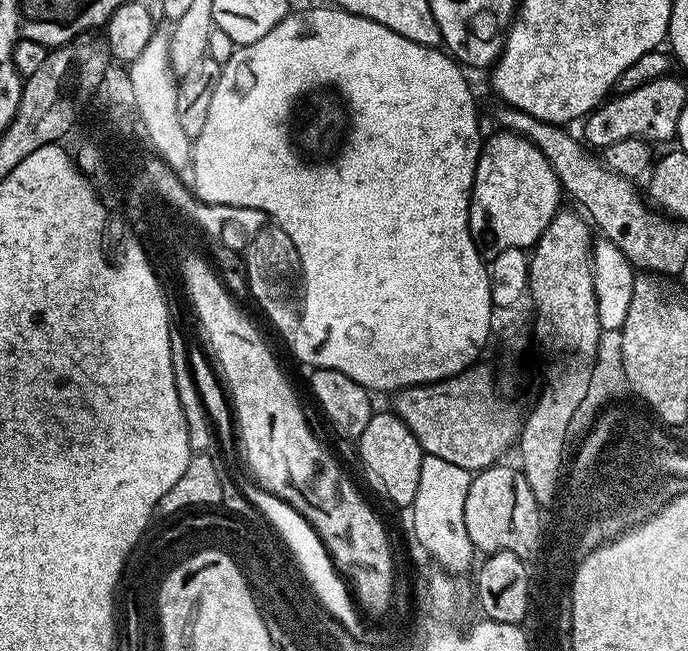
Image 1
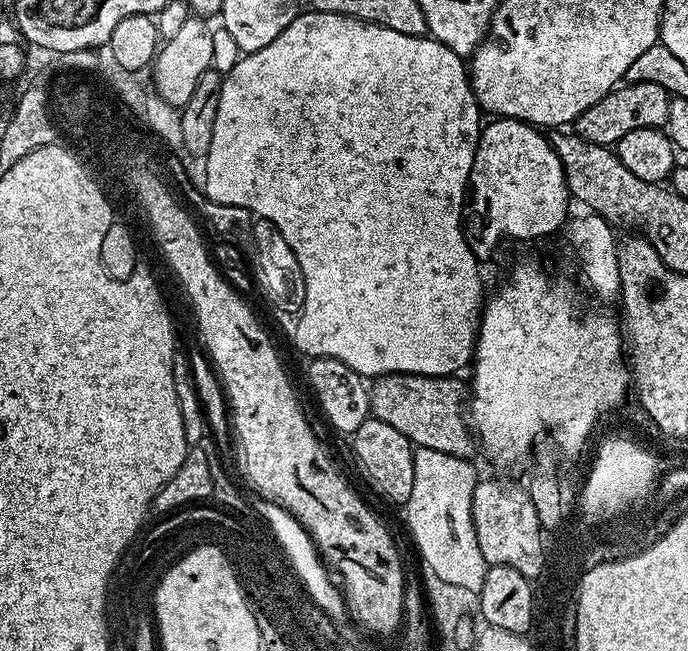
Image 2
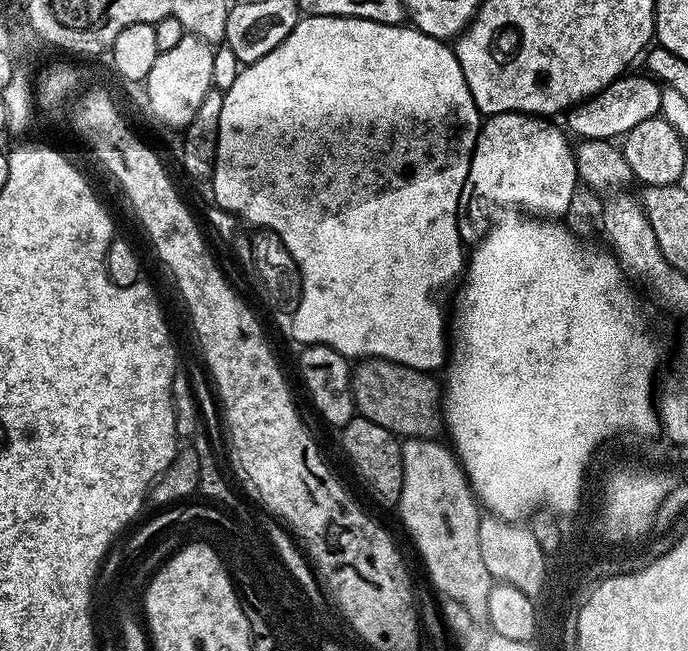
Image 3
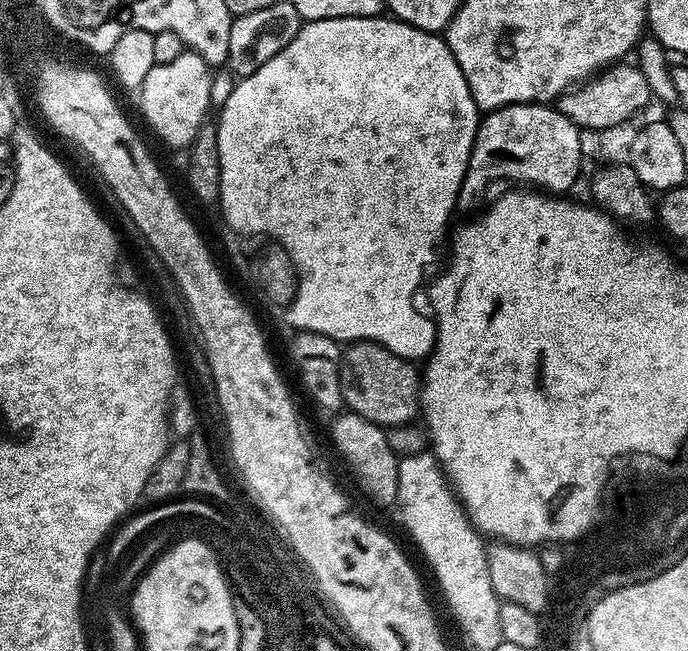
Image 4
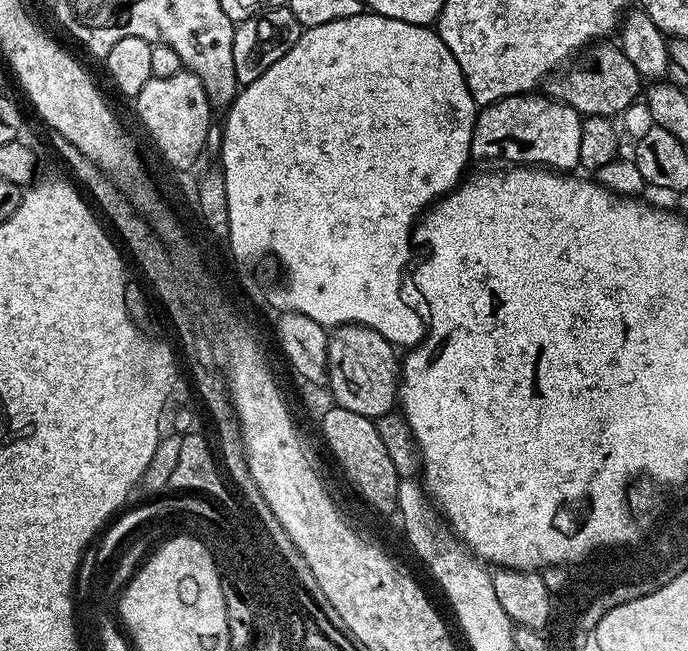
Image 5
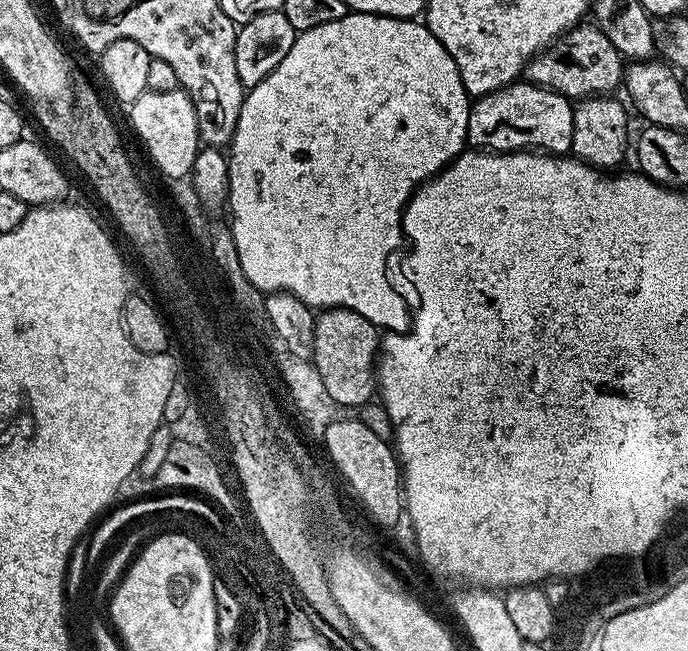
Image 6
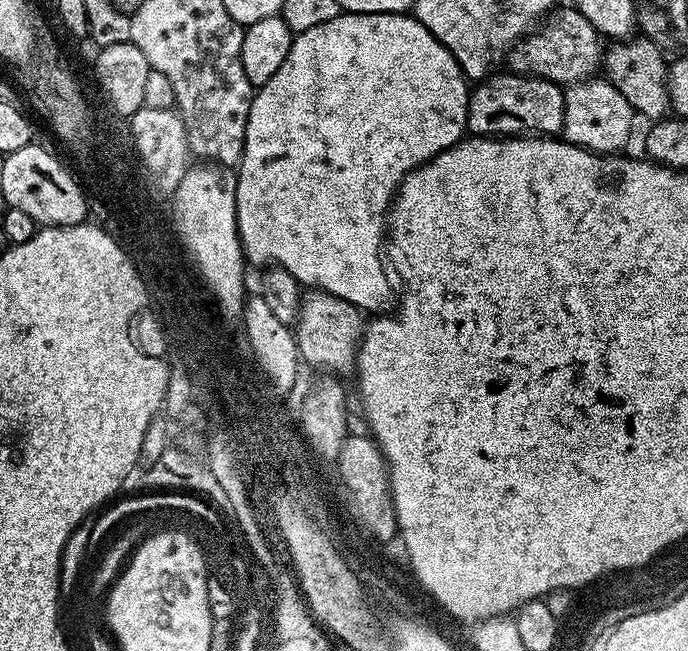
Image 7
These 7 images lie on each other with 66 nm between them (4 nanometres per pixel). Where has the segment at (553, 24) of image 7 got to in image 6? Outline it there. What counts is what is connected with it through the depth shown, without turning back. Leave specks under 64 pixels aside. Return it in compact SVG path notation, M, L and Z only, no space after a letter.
M581 22L574 28L568 29L566 35L563 37L562 45L564 44L564 49L561 50L560 56L544 56L548 54L537 54L532 57L528 62L528 67L526 69L526 76L529 81L533 84L541 84L543 88L551 88L554 92L560 92L562 95L569 98L585 98L585 97L595 97L597 94L612 94L616 91L615 88L619 89L621 87L622 81L624 79L624 72L626 67L626 61L620 52L614 46L614 42L610 42L610 38L606 38L606 34L602 29L599 28L595 23L592 22Z

